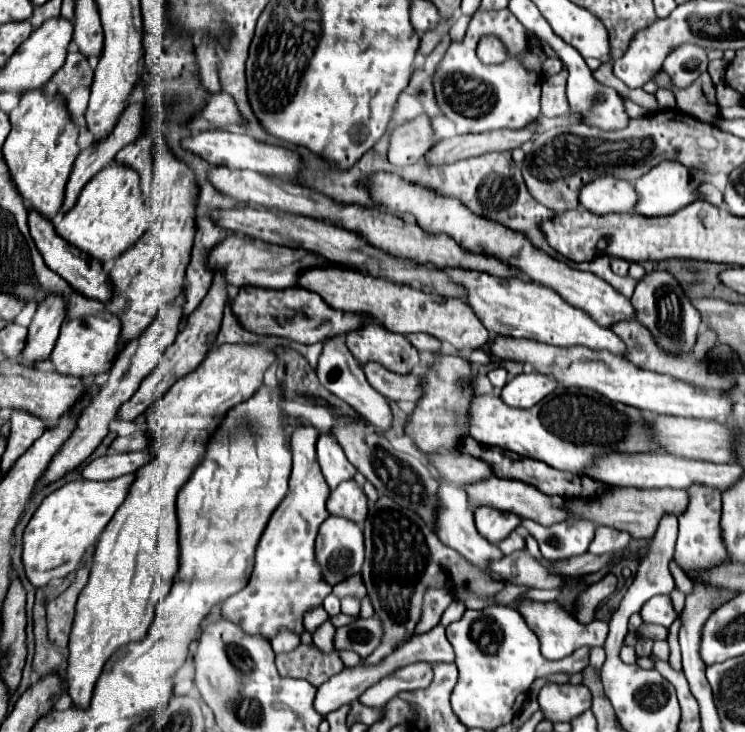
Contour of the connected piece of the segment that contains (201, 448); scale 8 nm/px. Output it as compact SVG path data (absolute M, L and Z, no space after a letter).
M219 345L219 347L211 347L209 355L205 357L205 361L199 365L199 369L195 369L193 373L181 377L181 381L177 381L163 397L161 401L155 401L147 411L145 411L145 417L147 417L147 435L149 435L149 453L153 455L153 459L149 461L149 465L143 465L141 469L135 471L135 481L131 483L129 487L129 493L127 493L127 499L121 503L121 507L117 509L117 513L113 515L113 519L107 523L107 527L103 529L99 541L97 541L97 549L95 549L95 555L93 555L93 567L91 567L91 575L89 575L89 583L85 585L85 589L81 591L79 599L77 599L77 605L75 605L75 621L73 621L73 631L71 631L71 637L69 637L69 665L67 665L67 695L71 697L71 703L77 707L77 709L89 709L89 703L91 703L91 697L93 697L93 689L95 689L95 683L103 671L103 665L109 661L109 657L119 651L121 647L129 645L129 643L135 643L135 641L141 641L147 637L147 631L149 631L149 625L153 623L153 617L155 617L155 607L161 599L167 597L167 593L171 591L171 585L173 585L173 577L177 575L177 569L179 569L179 523L177 523L177 513L175 513L175 499L177 499L177 493L181 489L181 485L189 479L189 473L197 467L197 461L201 461L201 453L205 453L205 441L209 441L209 437L213 435L213 429L217 429L217 425L221 423L221 417L225 417L225 413L229 409L233 409L235 405L239 405L241 401L247 401L261 385L263 385L263 373L265 369L275 361L275 353L269 351L269 349L263 349L263 347L257 347L257 345Z

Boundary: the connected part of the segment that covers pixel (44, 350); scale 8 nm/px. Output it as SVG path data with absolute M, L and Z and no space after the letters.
M49 297L49 301L43 301L37 307L37 313L29 325L25 349L21 353L27 365L37 367L49 359L49 353L53 351L59 335L61 317L65 317L65 311L61 309L61 301L57 301L57 297Z

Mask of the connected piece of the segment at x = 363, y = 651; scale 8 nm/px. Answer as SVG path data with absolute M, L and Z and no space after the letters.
M377 617L357 619L355 623L335 631L335 649L351 649L363 659L373 653L381 641L381 623Z

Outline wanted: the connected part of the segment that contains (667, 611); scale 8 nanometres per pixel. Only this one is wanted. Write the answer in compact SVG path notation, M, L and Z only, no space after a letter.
M655 595L641 607L643 623L671 627L675 617L677 615L675 615L675 609L673 609L673 603L671 603L669 595Z

